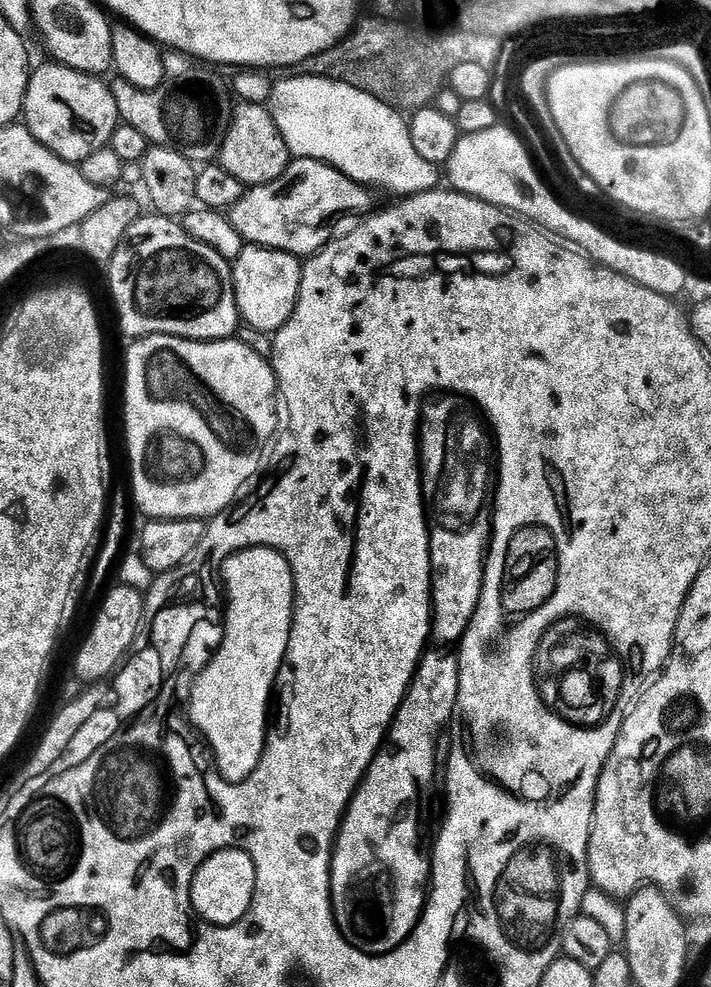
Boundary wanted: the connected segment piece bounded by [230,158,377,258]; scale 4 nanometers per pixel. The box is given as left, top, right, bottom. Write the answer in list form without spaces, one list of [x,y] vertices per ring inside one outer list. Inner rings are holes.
[[[293,159],[290,176],[297,180],[297,184],[289,192],[280,192],[276,196],[276,184],[262,184],[253,187],[230,210],[232,224],[249,245],[277,248],[279,252],[289,252],[297,258],[311,258],[333,239],[331,220],[335,216],[343,212],[368,214],[377,207],[369,185],[359,184],[320,160]]]

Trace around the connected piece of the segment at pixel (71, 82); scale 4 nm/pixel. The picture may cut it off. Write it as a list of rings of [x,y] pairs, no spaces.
[[[47,62],[28,77],[24,99],[23,123],[58,158],[80,165],[94,150],[113,143],[116,127],[121,127],[120,111],[114,102],[111,87],[98,76],[88,76],[59,62]]]

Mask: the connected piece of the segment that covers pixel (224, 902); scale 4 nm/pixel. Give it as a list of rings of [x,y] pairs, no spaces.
[[[224,848],[209,856],[194,874],[192,911],[203,923],[215,924],[217,928],[229,928],[231,924],[247,917],[255,889],[256,871],[247,852],[239,848]]]

